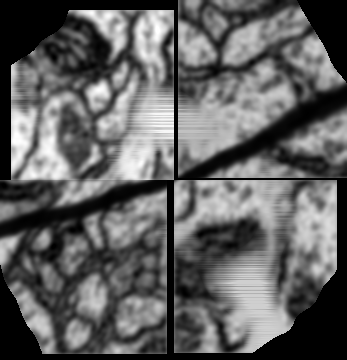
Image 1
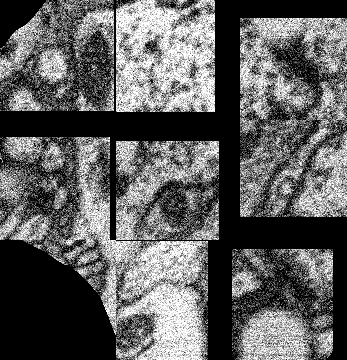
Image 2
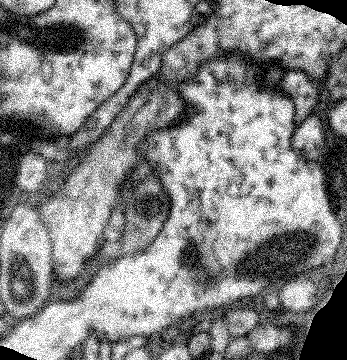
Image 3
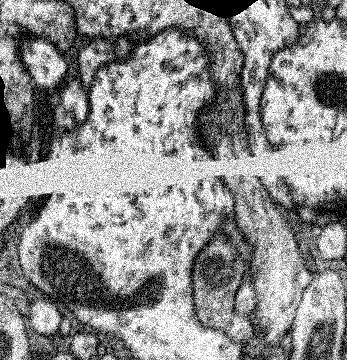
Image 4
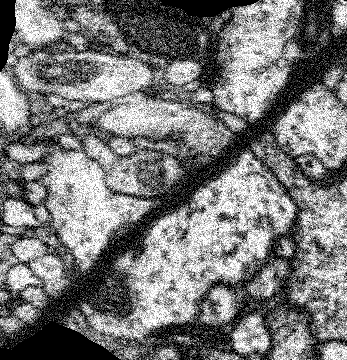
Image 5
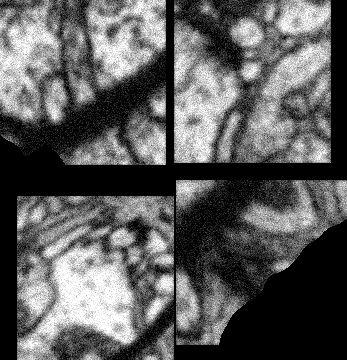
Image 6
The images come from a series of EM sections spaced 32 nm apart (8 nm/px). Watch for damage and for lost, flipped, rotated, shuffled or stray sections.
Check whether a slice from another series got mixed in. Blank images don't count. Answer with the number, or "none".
1

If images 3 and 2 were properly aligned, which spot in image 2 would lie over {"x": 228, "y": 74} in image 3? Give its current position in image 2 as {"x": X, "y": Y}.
{"x": 302, "y": 80}

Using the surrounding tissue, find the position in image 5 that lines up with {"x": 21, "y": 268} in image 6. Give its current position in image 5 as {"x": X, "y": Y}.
{"x": 106, "y": 138}

